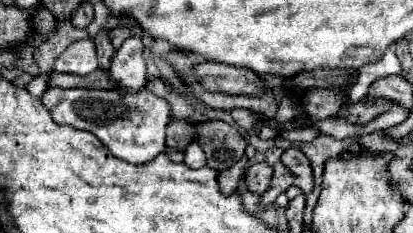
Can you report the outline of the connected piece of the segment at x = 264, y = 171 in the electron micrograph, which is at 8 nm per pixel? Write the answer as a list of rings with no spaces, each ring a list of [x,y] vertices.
[[[254,163],[244,173],[244,185],[254,195],[262,195],[268,189],[270,179],[272,179],[272,167],[268,163]]]

